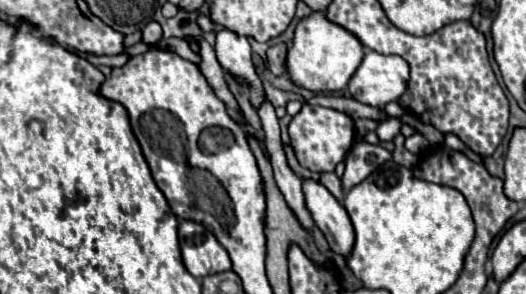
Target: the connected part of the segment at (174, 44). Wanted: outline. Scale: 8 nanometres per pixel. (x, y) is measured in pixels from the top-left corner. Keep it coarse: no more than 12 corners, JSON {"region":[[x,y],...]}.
{"region":[[171,37],[157,47],[171,49],[199,65],[201,55],[191,51],[185,39]]}

